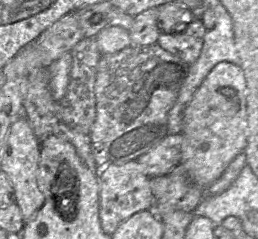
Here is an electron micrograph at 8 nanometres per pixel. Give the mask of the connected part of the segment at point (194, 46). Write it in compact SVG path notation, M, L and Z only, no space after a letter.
M195 17L181 33L162 32L158 37L157 45L191 65L201 53L206 31L200 18Z

